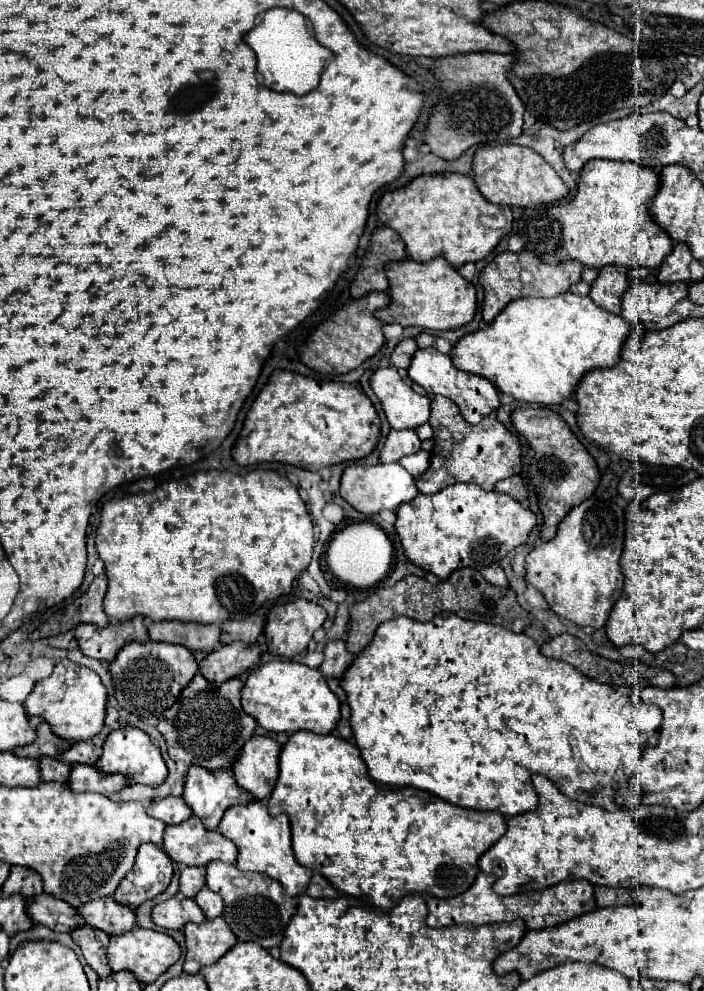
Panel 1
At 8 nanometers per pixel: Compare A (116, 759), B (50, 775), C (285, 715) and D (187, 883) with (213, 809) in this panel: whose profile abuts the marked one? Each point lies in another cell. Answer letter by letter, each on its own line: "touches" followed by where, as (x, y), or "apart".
A: apart
B: apart
C: apart
D: apart

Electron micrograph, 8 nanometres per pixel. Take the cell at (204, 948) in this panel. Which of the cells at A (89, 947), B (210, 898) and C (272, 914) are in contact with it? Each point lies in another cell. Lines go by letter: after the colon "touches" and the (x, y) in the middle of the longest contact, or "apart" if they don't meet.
A: apart
B: touches (213, 918)
C: touches (229, 928)

